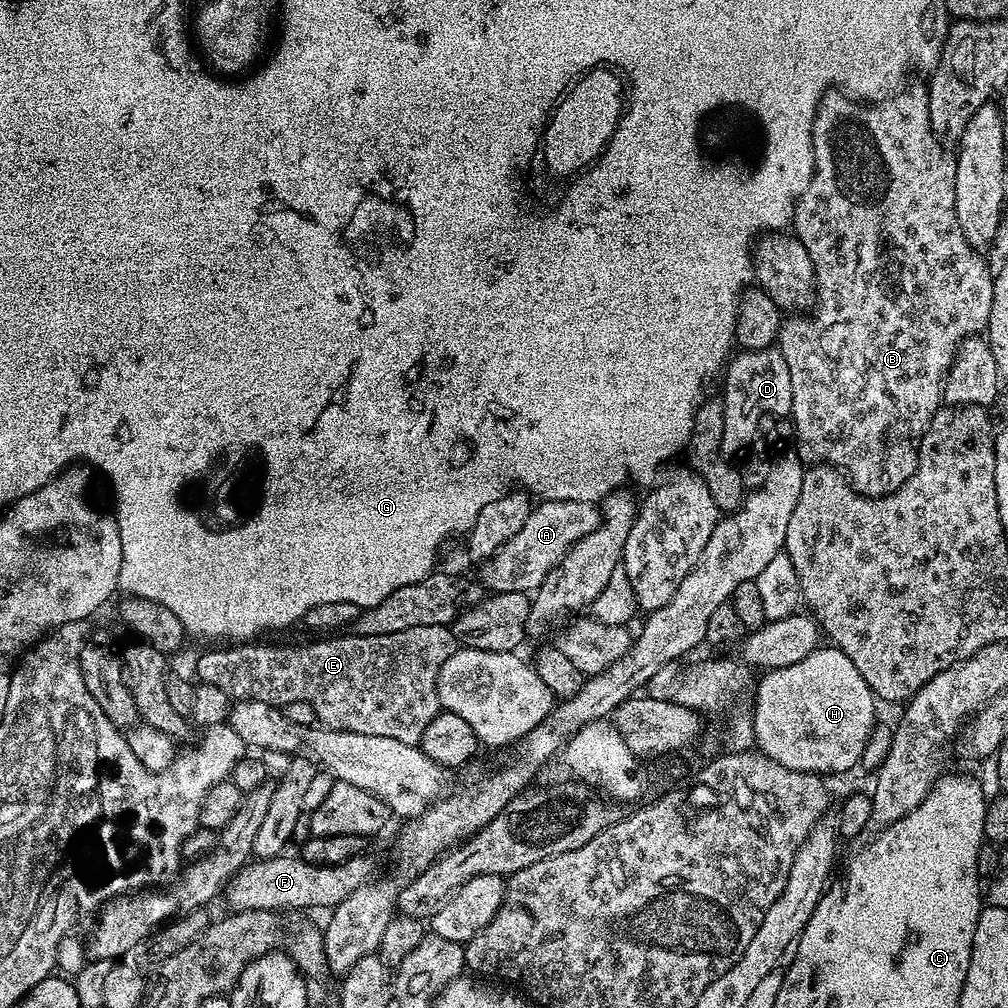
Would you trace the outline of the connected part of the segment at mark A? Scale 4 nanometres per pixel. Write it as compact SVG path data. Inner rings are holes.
M543 500L531 510L522 529L514 538L499 548L490 559L483 561L479 579L491 593L534 592L558 561L572 548L574 542L593 533L603 520L603 511L597 504L573 500Z

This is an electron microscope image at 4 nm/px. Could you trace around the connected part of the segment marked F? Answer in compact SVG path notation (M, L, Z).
M368 854L355 856L338 866L314 866L310 862L300 859L299 855L288 855L272 856L269 860L256 858L245 864L222 892L223 899L228 899L229 909L232 912L245 912L246 910L266 910L271 912L281 910L280 908L300 908L296 910L325 908L325 910L331 910L337 908L342 901L350 898L363 884L369 883L377 875L376 864L368 857Z

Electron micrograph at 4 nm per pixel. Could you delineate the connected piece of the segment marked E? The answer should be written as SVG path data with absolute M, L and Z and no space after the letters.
M449 625L415 626L414 629L401 630L396 634L378 634L377 637L362 637L353 634L332 634L327 638L316 638L313 644L260 644L264 642L238 642L233 646L216 646L213 652L204 652L196 660L195 679L201 684L218 686L218 689L236 700L257 700L273 704L274 707L283 709L290 703L308 703L315 712L317 721L323 727L335 728L337 732L357 732L358 734L378 734L378 738L398 738L398 742L419 745L420 739L426 734L430 722L442 711L438 694L438 674L458 647L455 634Z

